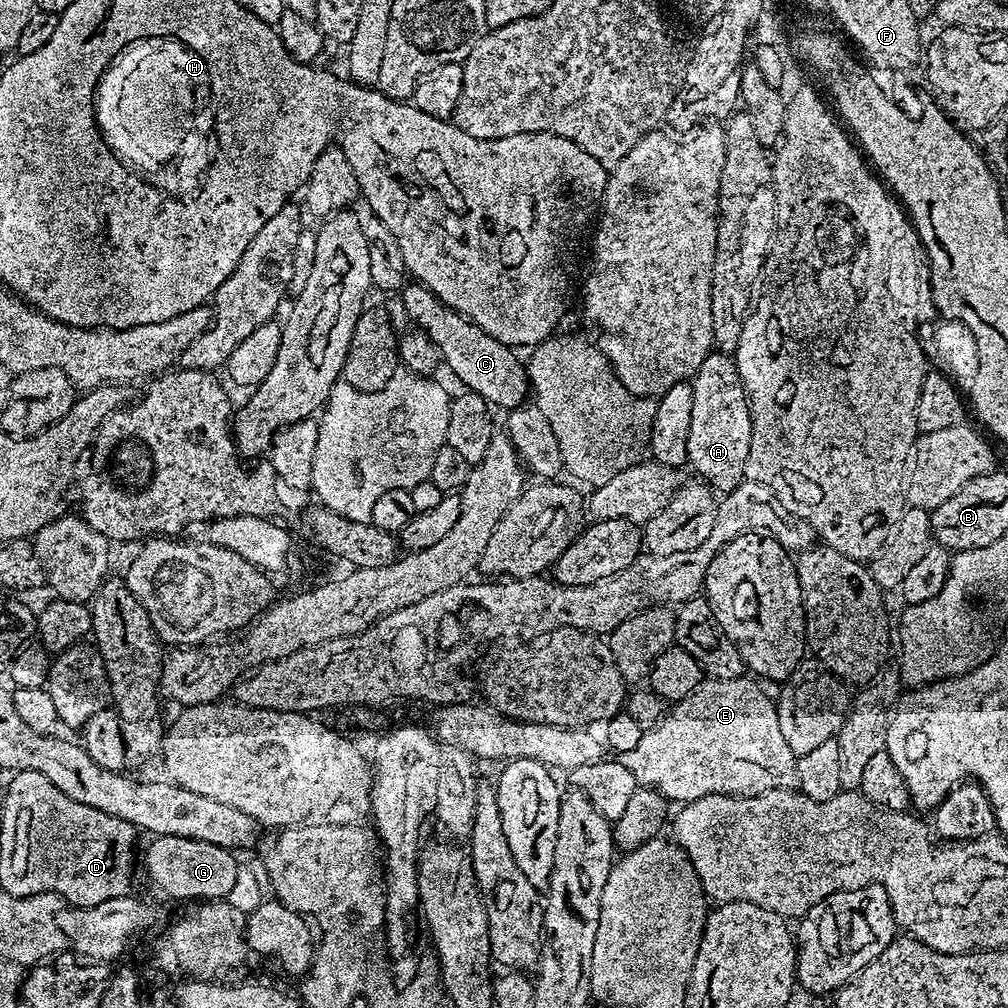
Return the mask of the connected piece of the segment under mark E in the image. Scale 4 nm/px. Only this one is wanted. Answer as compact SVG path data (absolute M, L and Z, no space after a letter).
M708 678L701 683L700 687L688 699L673 703L671 705L672 713L669 716L667 713L655 727L649 727L634 750L623 753L622 762L634 774L637 785L641 789L652 789L660 793L669 802L675 802L675 800L680 800L679 802L691 802L701 800L703 796L760 798L767 793L775 792L777 788L791 789L796 783L796 761L798 758L792 753L790 746L786 746L786 738L782 738L782 726L778 726L778 714L776 713L773 697L768 697L759 686L761 687L752 678L741 678L737 681Z

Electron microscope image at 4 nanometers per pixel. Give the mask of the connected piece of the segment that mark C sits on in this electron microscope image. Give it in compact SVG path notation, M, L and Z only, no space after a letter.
M412 282L403 289L404 308L419 331L425 332L432 340L437 353L448 363L448 368L464 383L469 392L476 392L487 404L496 404L503 410L521 407L529 399L530 385L525 365L516 361L517 353L507 344L490 338L466 316L454 312L441 304L430 289L419 282Z

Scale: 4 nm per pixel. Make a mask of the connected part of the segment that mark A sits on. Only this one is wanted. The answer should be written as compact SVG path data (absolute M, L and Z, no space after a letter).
M719 350L709 352L699 372L691 381L691 385L694 394L694 410L690 413L690 442L686 442L688 464L701 476L697 477L707 487L720 494L733 492L745 483L746 457L750 455L752 445L752 415L744 384L740 381L740 375L736 373L735 359Z

